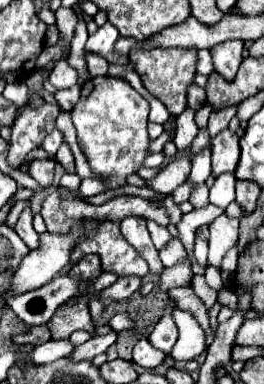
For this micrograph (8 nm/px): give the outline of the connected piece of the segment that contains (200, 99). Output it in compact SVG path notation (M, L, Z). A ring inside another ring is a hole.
M195 83L188 87L187 91L187 104L191 109L198 111L206 103L206 94L205 90L202 87L199 87Z

